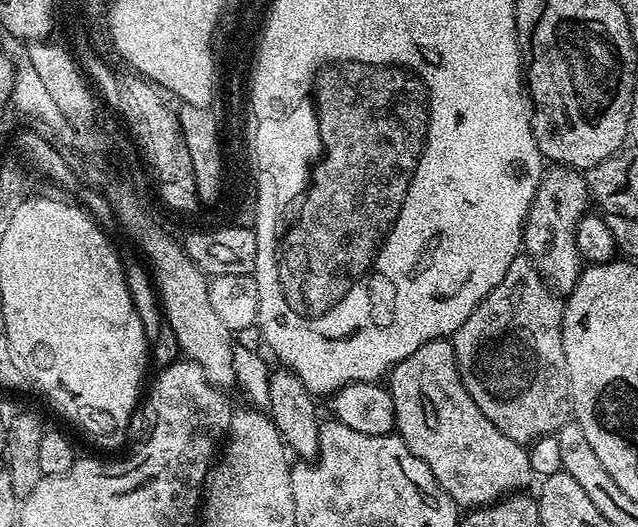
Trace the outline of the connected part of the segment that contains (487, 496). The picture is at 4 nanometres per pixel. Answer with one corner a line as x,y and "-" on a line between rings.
450,340
430,341
425,343
425,347
417,347
417,351
413,351
413,355
409,355
409,359
401,359
401,363
394,365
390,371
389,388
395,404
395,428
398,436
402,437
404,443
409,447
409,451
413,451
413,455
417,455
417,459
421,459
429,467
429,471
433,471
433,477
437,479
439,486
454,499
456,505
470,511
476,507
494,505
495,502
503,500
504,497
528,488
527,484
530,483
531,479
533,480
528,450
513,439
509,439
509,435
497,431
497,427
493,427
493,423
489,419
485,419
485,415
481,415
481,407
477,407
477,403
473,403
469,391
465,391
465,383
455,365
455,348
452,347

